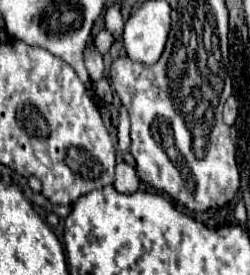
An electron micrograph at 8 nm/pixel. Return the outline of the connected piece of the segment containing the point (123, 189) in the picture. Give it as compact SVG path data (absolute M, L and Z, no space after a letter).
M118 162L116 164L116 182L114 182L114 188L120 192L120 194L128 194L128 192L138 192L140 188L140 180L136 176L136 170L126 164L126 162Z

